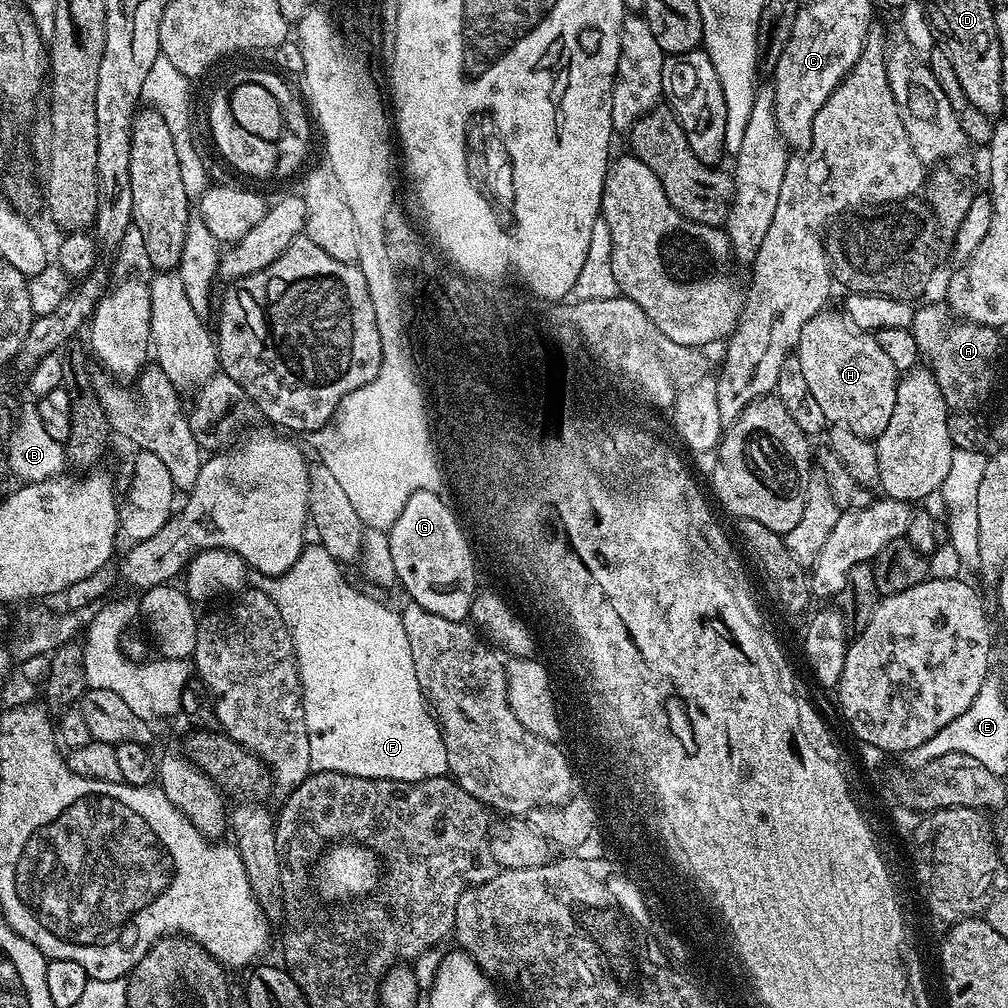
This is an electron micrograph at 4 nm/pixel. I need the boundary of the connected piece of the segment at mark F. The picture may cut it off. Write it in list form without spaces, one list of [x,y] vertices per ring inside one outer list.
[[[319,542],[309,543],[288,570],[280,576],[257,575],[254,580],[255,587],[265,592],[278,606],[278,614],[282,614],[282,622],[292,633],[292,645],[296,651],[296,665],[300,671],[300,689],[304,691],[304,717],[306,718],[306,730],[310,738],[310,762],[312,772],[341,772],[351,776],[362,778],[374,778],[375,780],[401,780],[402,782],[418,782],[426,778],[438,778],[448,776],[448,755],[444,739],[440,733],[440,725],[432,715],[425,699],[424,692],[418,686],[418,674],[414,674],[414,658],[410,658],[410,642],[406,642],[406,630],[402,630],[399,611],[394,607],[387,608],[380,600],[359,592],[350,581],[344,577],[345,570],[340,561],[331,556]]]

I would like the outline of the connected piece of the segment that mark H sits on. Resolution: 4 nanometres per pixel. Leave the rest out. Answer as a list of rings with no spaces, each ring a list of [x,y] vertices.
[[[825,308],[814,318],[810,318],[802,328],[796,355],[801,363],[806,386],[809,387],[810,394],[817,399],[818,406],[821,407],[822,414],[826,416],[829,423],[844,424],[854,430],[859,437],[873,441],[885,430],[894,412],[900,373],[888,357],[886,350],[879,346],[875,335],[854,329],[842,314],[841,316],[832,312],[830,308]]]

